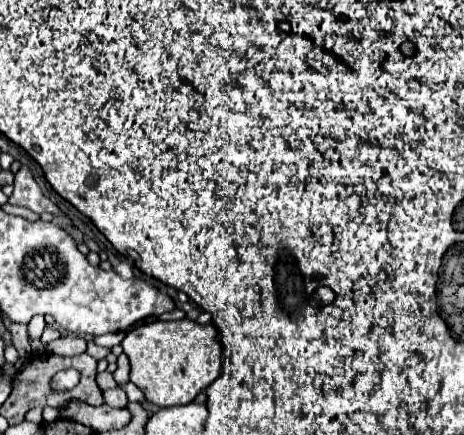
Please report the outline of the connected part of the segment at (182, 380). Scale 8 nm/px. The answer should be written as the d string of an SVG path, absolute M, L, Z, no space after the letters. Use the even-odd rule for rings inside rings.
M188 318L176 322L150 322L126 332L122 348L130 358L130 382L134 382L148 402L170 408L190 404L222 372L222 344L216 340L214 324L198 324Z

